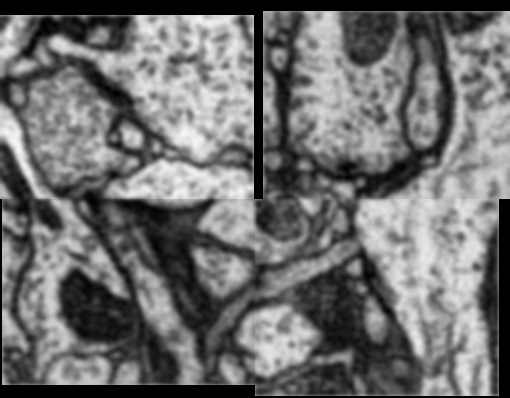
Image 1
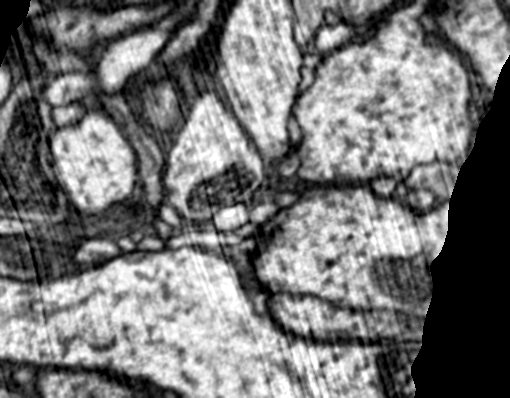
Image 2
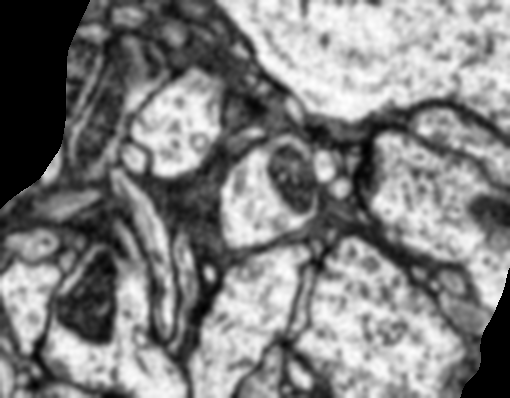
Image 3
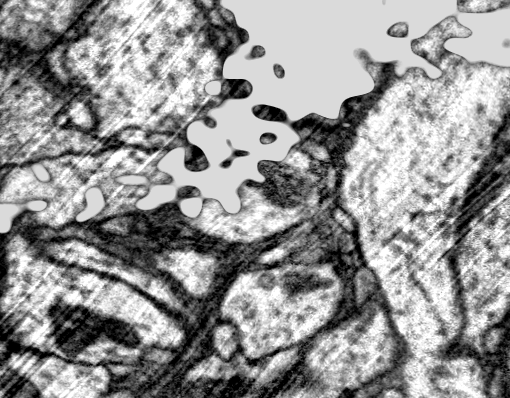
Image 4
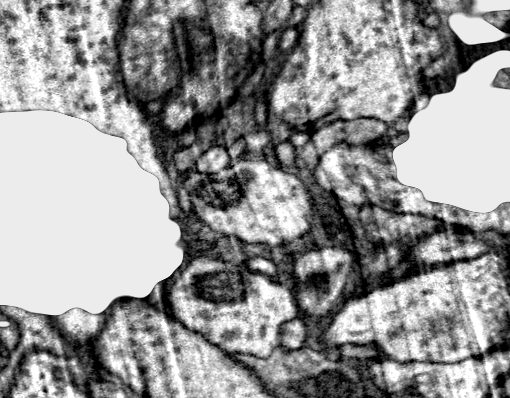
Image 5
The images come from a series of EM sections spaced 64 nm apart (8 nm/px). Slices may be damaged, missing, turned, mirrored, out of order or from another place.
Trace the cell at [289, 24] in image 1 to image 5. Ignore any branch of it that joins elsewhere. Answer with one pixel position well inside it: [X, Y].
[279, 10]

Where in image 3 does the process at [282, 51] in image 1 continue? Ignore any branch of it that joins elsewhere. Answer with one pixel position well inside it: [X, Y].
[420, 274]

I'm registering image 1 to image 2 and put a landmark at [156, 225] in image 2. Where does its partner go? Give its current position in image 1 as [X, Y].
[334, 263]

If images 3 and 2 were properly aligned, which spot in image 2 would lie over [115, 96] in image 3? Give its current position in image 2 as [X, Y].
[21, 156]

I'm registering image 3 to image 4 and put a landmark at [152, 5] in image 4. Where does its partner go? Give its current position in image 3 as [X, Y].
[422, 351]

